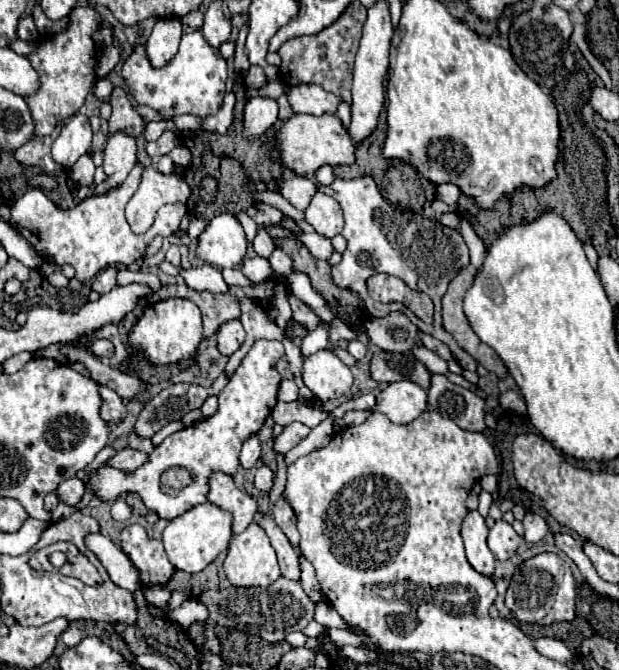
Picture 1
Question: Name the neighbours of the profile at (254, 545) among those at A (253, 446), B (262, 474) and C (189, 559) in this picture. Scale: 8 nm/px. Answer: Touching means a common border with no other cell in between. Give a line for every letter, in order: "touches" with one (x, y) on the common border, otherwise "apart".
A: apart
B: apart
C: touches (230, 542)

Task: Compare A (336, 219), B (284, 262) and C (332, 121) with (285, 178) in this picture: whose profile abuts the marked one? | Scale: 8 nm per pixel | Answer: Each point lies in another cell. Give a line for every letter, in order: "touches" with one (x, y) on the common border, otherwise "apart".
A: touches (310, 201)
B: apart
C: touches (296, 172)

